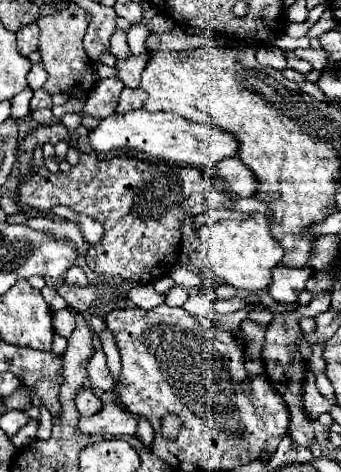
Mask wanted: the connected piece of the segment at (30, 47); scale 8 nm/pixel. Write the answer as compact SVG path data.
M28 23L26 27L22 27L18 33L18 51L22 55L28 55L30 51L34 51L38 47L38 37L40 37L40 29L36 23Z

